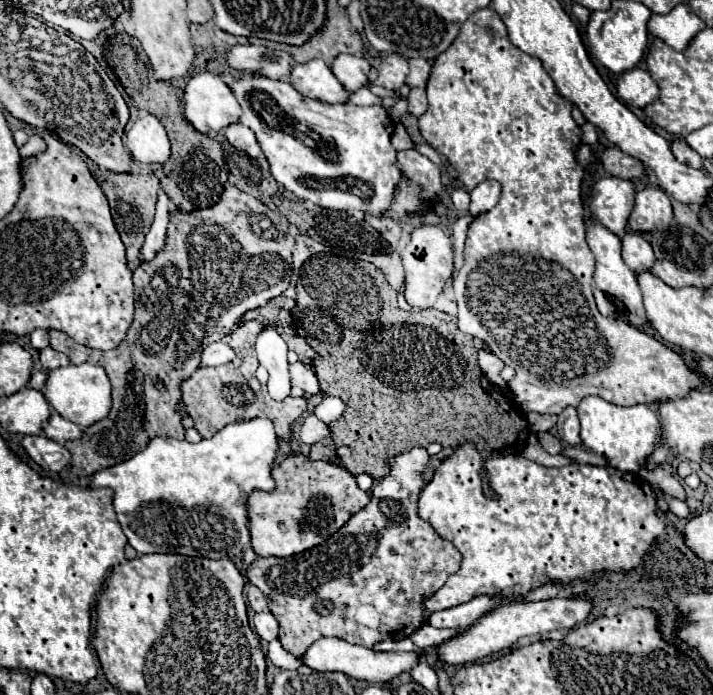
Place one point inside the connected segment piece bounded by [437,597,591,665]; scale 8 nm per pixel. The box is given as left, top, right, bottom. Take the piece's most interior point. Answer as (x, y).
(499, 630)

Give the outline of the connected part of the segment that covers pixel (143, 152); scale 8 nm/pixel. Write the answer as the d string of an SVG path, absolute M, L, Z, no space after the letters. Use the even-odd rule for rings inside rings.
M139 111L137 121L127 131L127 149L141 163L165 163L171 155L165 127L147 111Z

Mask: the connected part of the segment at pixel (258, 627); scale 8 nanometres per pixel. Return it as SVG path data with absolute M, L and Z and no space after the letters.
M257 613L253 617L253 623L255 623L255 631L257 631L257 635L261 639L265 639L265 641L277 639L279 623L277 623L277 619L271 613Z

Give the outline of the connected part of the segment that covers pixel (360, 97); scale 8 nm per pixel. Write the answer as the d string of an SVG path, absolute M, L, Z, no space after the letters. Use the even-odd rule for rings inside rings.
M363 87L363 89L359 89L359 91L355 91L355 93L351 93L351 95L347 97L347 103L351 103L351 105L382 106L381 98L377 97L377 95L373 95L373 93L369 91L369 87Z

